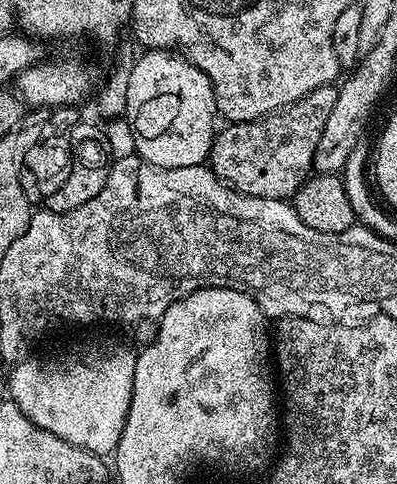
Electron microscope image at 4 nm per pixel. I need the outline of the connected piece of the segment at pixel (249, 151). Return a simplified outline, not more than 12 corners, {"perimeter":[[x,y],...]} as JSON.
{"perimeter":[[336,85],[218,129],[213,173],[292,199],[313,170]]}

